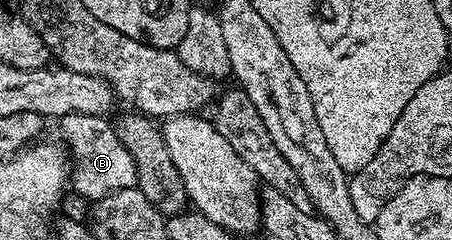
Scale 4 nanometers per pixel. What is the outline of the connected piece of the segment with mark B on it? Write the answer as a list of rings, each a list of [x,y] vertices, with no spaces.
[[[70,113],[58,118],[57,125],[63,132],[61,138],[69,154],[69,185],[74,192],[94,203],[122,189],[138,186],[139,176],[133,155],[121,143],[114,124],[107,117]]]

